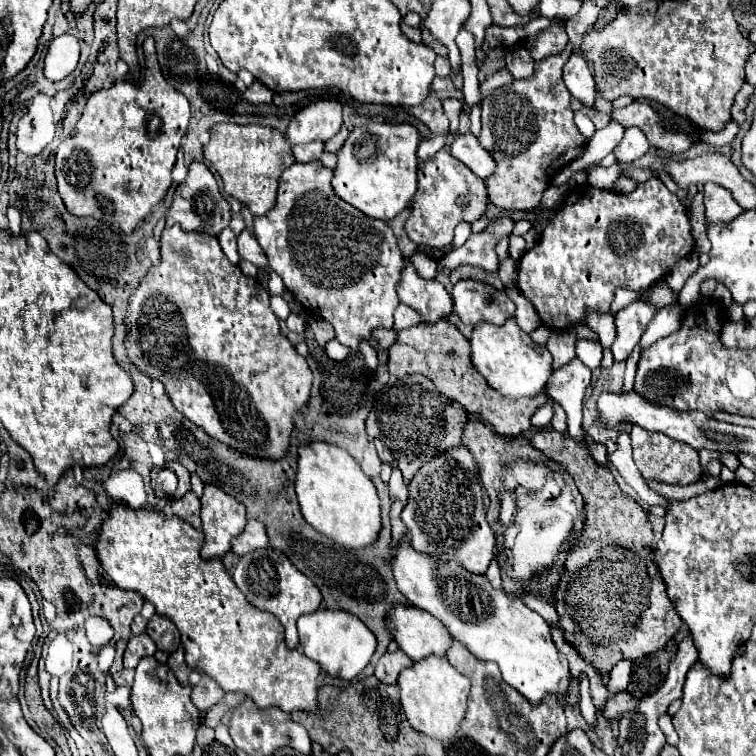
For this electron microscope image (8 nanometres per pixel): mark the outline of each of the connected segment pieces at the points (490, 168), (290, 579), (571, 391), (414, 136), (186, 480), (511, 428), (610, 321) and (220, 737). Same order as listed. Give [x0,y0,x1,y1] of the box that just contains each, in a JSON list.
[[450,133,496,179],[232,547,322,649],[548,357,590,441],[332,123,418,221],[168,463,190,499],[388,319,546,437],[584,311,616,347],[215,723,235,749]]

